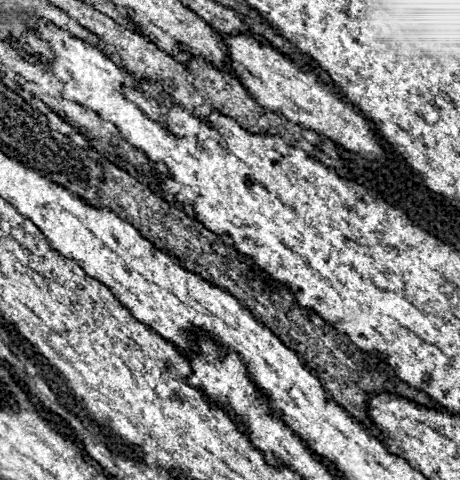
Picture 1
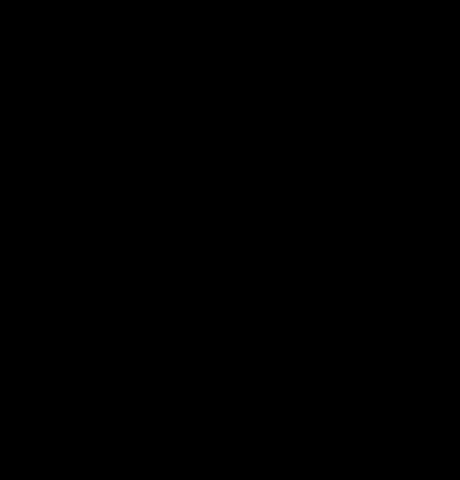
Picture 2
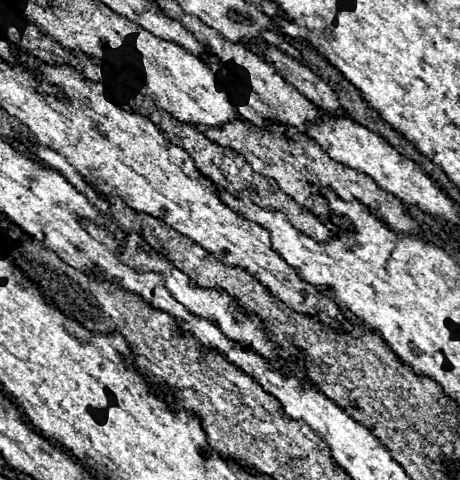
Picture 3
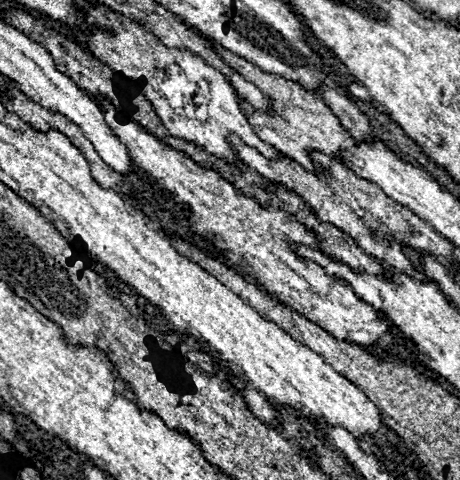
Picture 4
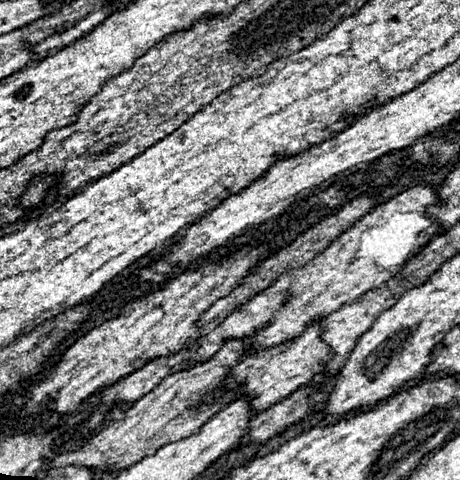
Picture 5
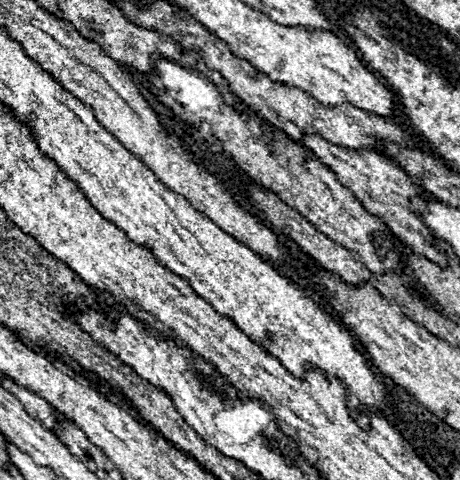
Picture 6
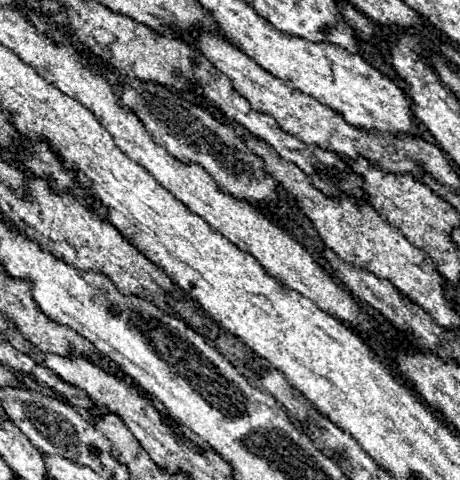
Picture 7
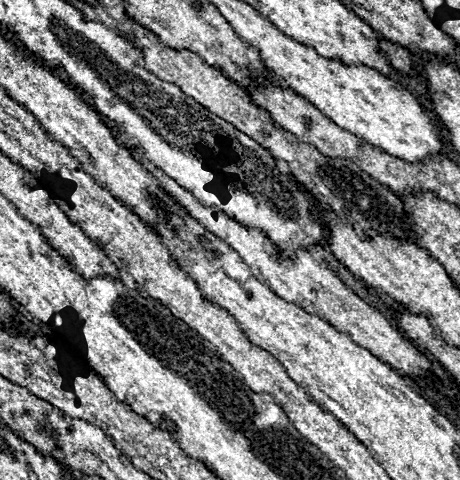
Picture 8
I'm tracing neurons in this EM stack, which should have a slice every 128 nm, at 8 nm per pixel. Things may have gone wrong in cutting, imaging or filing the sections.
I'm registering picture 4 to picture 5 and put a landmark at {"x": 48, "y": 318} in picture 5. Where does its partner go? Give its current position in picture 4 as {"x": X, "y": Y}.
{"x": 356, "y": 393}

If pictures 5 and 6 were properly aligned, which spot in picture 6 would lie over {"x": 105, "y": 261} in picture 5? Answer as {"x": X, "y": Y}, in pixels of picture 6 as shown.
{"x": 285, "y": 354}

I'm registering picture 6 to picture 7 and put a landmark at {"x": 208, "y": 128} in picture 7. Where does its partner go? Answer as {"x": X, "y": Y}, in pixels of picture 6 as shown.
{"x": 208, "y": 128}

